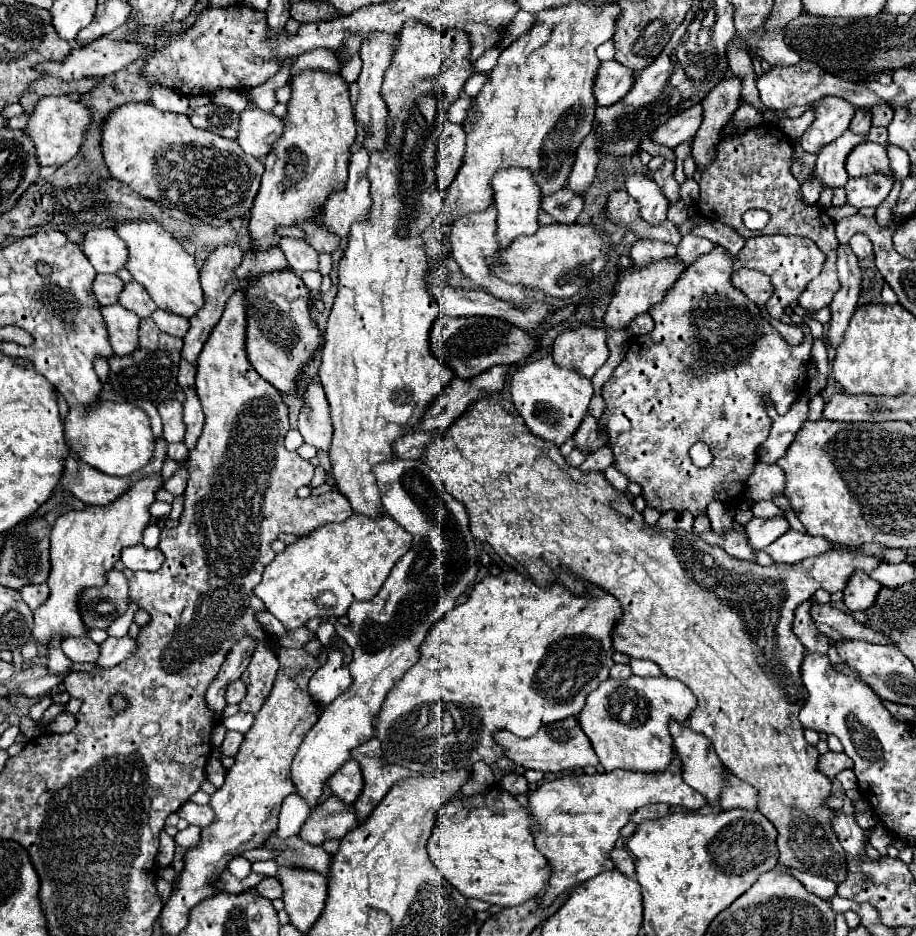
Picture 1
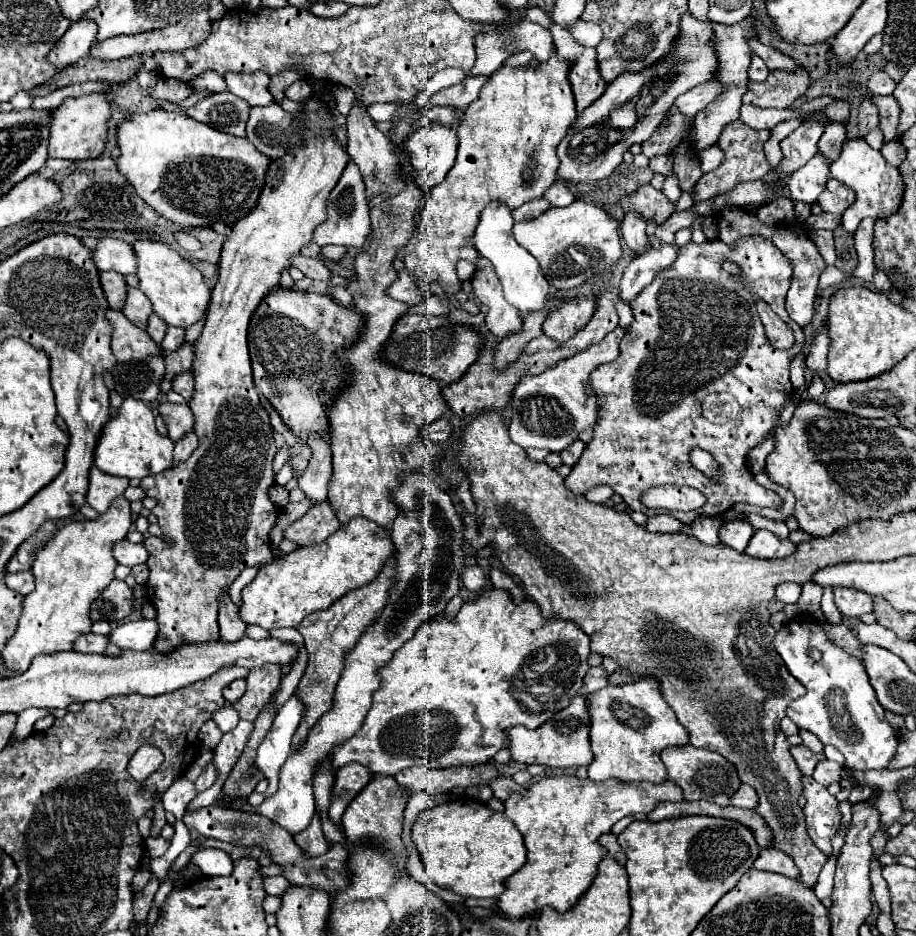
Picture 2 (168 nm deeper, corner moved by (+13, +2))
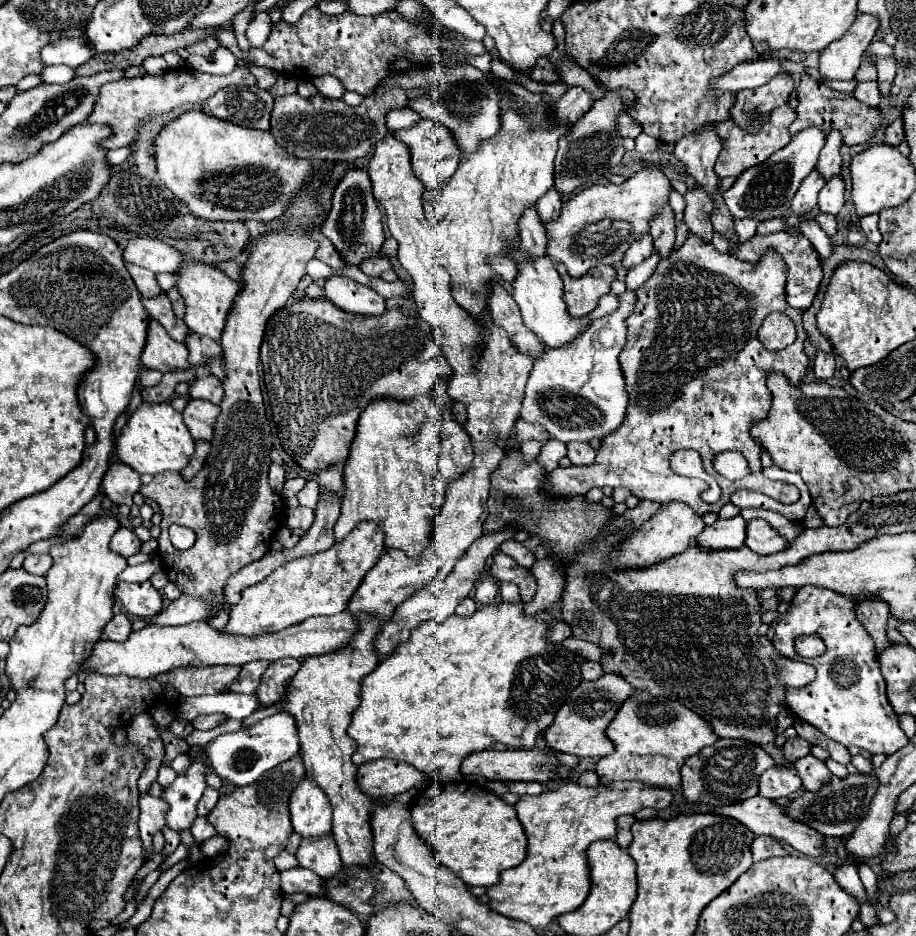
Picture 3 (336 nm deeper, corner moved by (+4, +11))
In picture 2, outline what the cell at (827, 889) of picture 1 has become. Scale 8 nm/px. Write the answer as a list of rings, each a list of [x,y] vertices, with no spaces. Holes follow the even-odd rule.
[[[774,847],[760,849],[760,855],[758,855],[758,859],[754,861],[754,869],[780,873],[780,875],[794,877],[794,879],[800,875],[800,871],[796,869],[794,861],[792,861],[786,853],[782,853],[780,849],[774,849]]]

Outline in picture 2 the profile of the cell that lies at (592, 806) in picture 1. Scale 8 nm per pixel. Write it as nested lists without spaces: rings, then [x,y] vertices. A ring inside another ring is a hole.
[[[562,775],[562,777],[544,777],[536,783],[532,783],[526,793],[512,793],[506,801],[506,817],[518,827],[518,831],[524,837],[526,845],[526,863],[522,869],[518,869],[514,875],[506,879],[506,891],[496,899],[496,909],[506,917],[506,919],[522,919],[526,915],[542,911],[542,907],[552,907],[560,913],[568,911],[590,887],[590,883],[596,877],[596,867],[602,857],[608,855],[608,851],[596,843],[598,837],[606,831],[612,829],[616,821],[620,821],[626,815],[634,813],[650,813],[658,803],[662,801],[682,801],[682,789],[672,783],[664,781],[658,785],[652,783],[622,783],[622,781],[590,781],[590,779],[578,779],[572,775]]]

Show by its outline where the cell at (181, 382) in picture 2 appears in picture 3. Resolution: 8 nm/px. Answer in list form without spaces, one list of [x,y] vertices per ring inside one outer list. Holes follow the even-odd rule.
[[[213,374],[209,376],[203,376],[203,378],[197,378],[193,384],[191,384],[191,392],[189,392],[193,398],[205,398],[213,404],[219,404],[219,400],[223,398],[223,390],[221,390],[221,380]]]

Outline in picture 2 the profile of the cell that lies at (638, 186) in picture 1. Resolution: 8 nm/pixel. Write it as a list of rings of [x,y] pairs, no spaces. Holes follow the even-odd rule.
[[[628,213],[622,219],[622,237],[626,241],[626,245],[630,247],[630,251],[634,255],[642,255],[648,247],[648,237],[646,237],[646,221],[642,221],[642,217],[638,217],[636,213]]]

